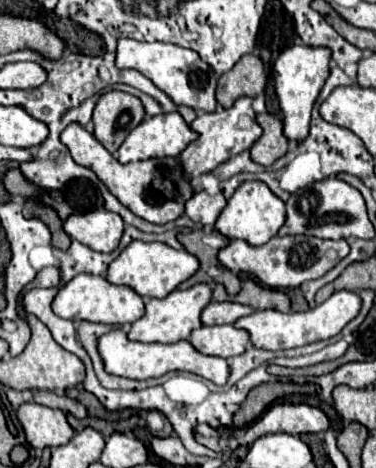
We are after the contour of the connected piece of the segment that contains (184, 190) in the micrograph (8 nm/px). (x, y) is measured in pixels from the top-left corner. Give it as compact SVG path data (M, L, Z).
M71 123L61 133L61 143L67 145L75 163L91 169L99 177L99 181L111 191L111 195L115 195L133 215L137 215L149 223L165 225L169 221L175 221L177 217L183 215L185 201L193 195L189 181L181 173L179 163L175 165L173 157L147 159L147 161L121 165L117 159L111 157L111 153L89 131L85 131L77 123Z

